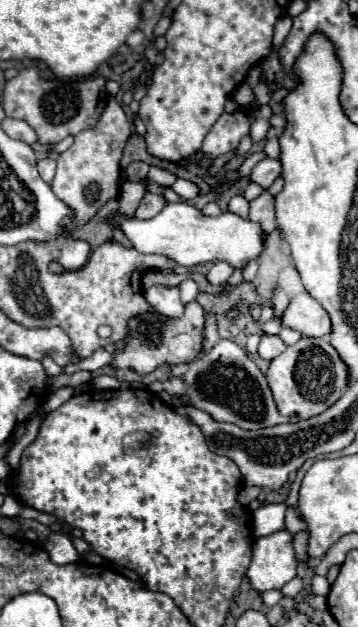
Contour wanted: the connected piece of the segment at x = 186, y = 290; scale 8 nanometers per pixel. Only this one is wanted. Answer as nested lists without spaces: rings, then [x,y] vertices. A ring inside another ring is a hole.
[[[192,278],[184,280],[184,282],[180,284],[180,294],[182,294],[182,302],[184,302],[184,304],[188,304],[188,302],[196,300],[196,294],[198,294],[198,284],[196,284]]]

